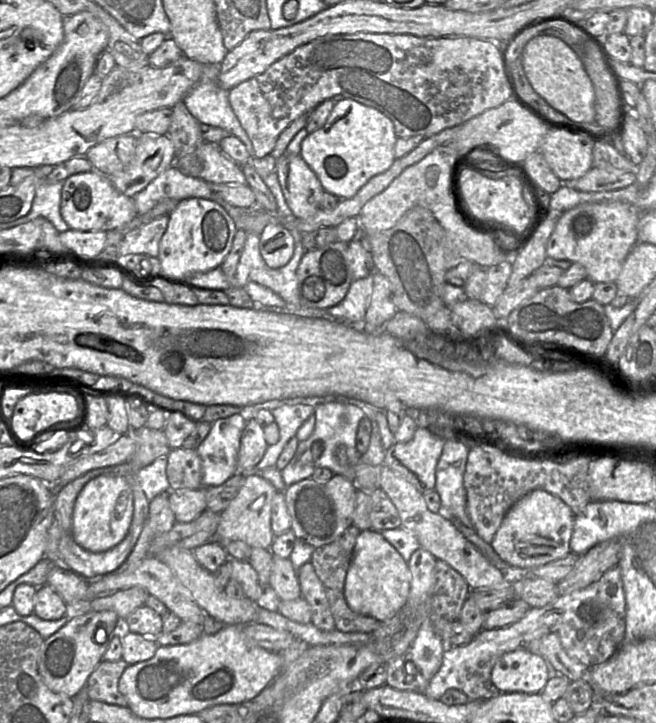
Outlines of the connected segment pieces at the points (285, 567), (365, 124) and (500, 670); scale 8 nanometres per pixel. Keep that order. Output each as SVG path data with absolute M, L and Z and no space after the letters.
M274 556L269 585L283 601L302 596L299 579L290 559Z
M345 98L334 103L334 107L320 129L311 132L301 144L301 156L315 172L325 191L341 199L348 199L374 176L388 170L395 160L397 141L393 121L376 108L366 106L356 100Z
M528 649L505 653L491 673L494 690L502 693L542 693L549 678L547 661Z

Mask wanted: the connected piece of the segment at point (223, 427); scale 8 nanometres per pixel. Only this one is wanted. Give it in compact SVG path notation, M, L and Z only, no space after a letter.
M234 414L210 423L211 430L197 448L202 463L202 487L220 486L236 474L243 430L249 417Z

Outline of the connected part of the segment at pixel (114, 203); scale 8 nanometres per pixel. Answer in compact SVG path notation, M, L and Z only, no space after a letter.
M94 169L73 174L64 180L61 190L60 213L71 229L105 232L125 225L138 215L133 197L117 191L107 175Z

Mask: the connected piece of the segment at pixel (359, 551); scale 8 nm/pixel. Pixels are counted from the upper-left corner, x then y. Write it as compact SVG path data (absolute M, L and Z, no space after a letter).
M373 529L361 531L356 539L346 576L345 598L356 613L380 622L394 617L406 604L411 586L411 572L401 554Z

